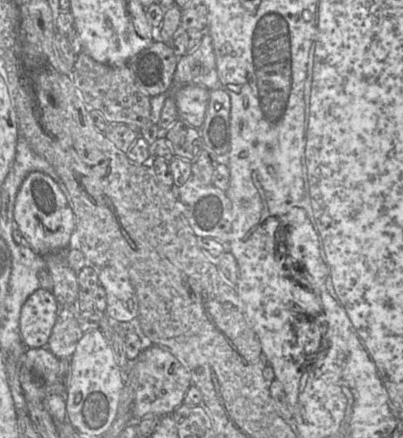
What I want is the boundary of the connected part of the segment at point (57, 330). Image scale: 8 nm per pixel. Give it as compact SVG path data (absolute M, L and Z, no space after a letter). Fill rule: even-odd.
M60 305L47 348L58 359L70 359L83 334L78 323L77 305Z

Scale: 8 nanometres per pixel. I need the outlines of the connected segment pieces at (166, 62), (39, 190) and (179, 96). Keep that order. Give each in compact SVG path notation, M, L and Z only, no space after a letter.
M157 39L131 58L128 66L138 85L152 98L172 88L177 62L178 58L168 44Z
M30 172L24 179L16 197L14 218L18 229L35 252L49 252L66 249L75 230L75 216L66 193L47 174Z
M188 84L174 89L178 120L184 120L199 129L204 122L210 91L202 86Z

